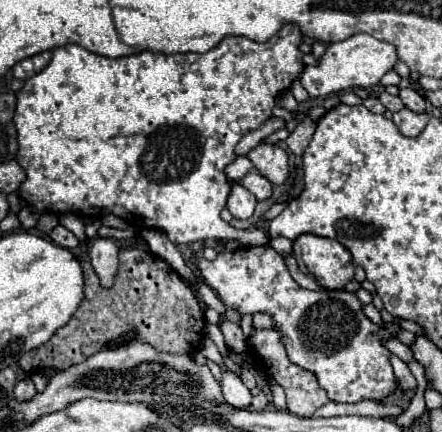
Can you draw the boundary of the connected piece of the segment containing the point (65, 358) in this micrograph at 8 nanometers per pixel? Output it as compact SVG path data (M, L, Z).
M135 248L119 250L119 270L111 288L101 286L89 256L81 256L77 260L85 278L83 302L79 304L73 318L63 328L59 328L49 342L21 356L21 370L27 374L39 372L43 368L65 370L107 348L111 342L123 340L125 334L133 334L137 340L149 342L161 352L191 354L197 350L205 326L203 310L191 288L165 260Z

